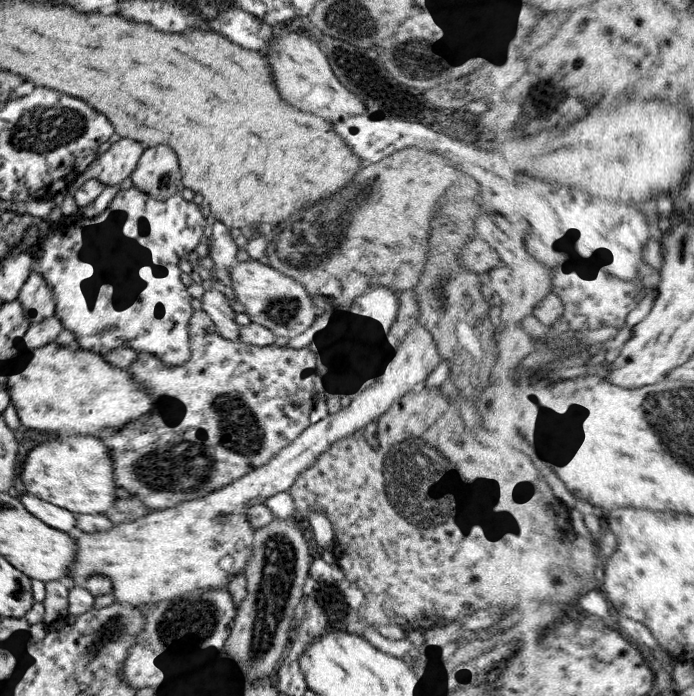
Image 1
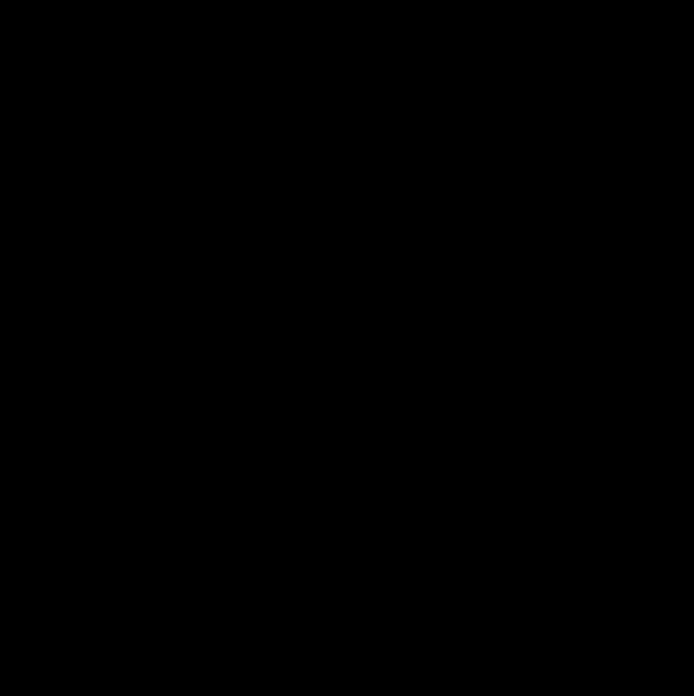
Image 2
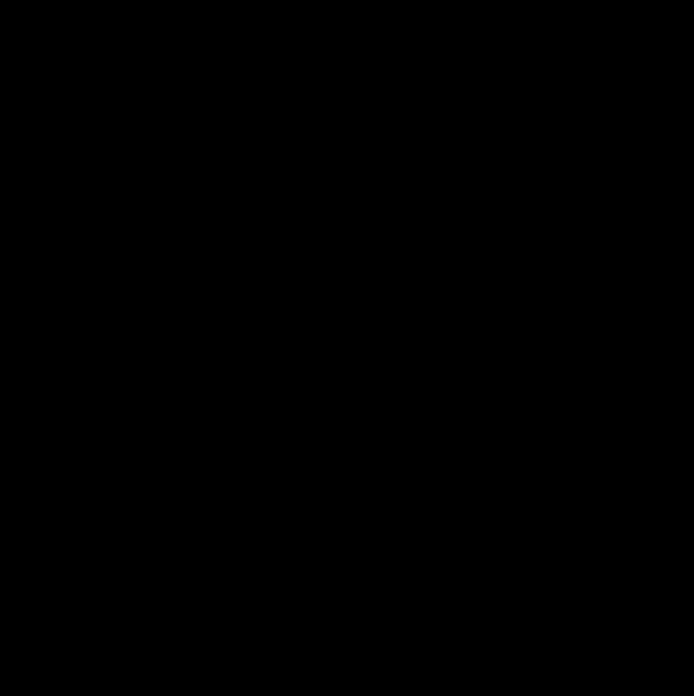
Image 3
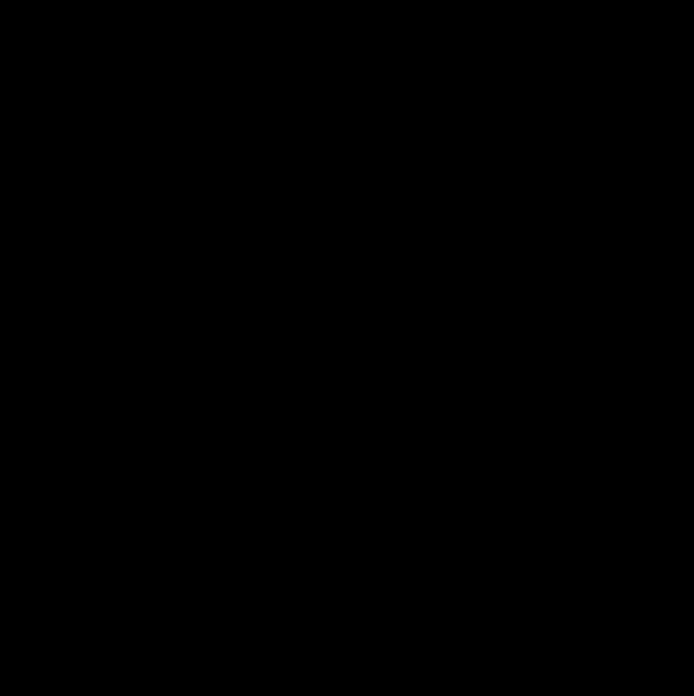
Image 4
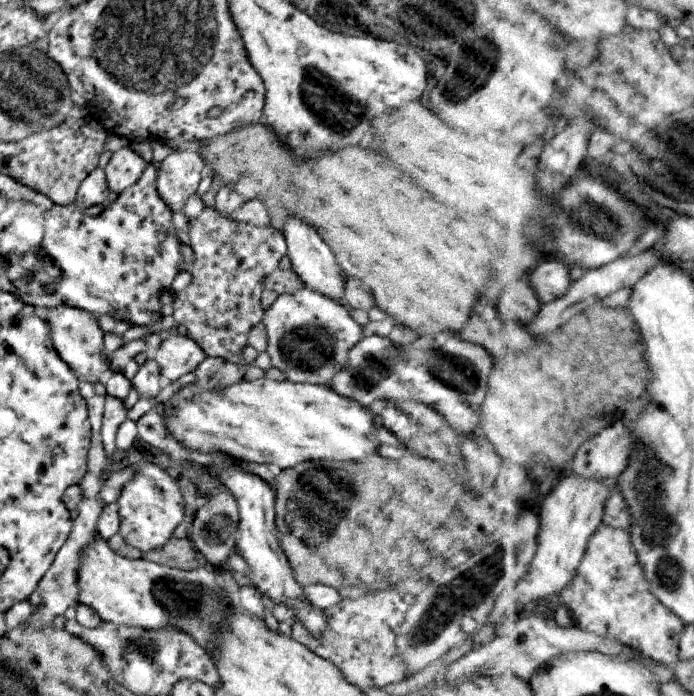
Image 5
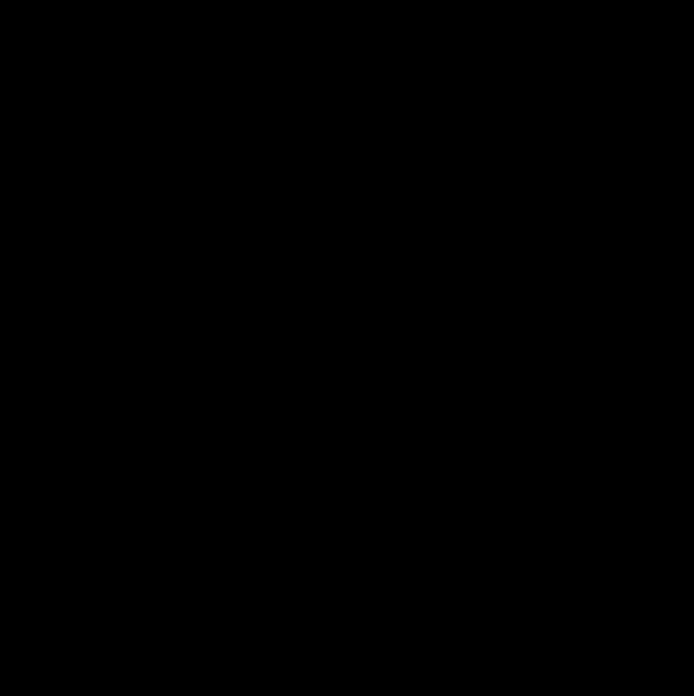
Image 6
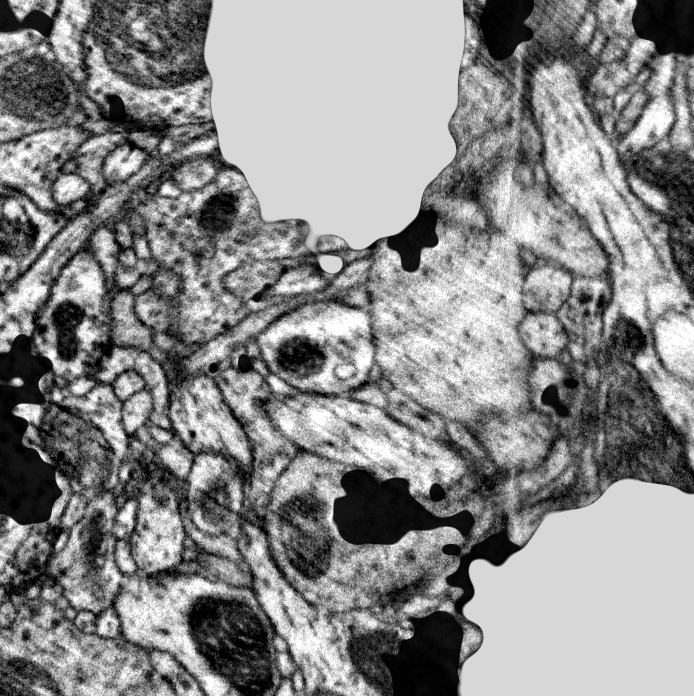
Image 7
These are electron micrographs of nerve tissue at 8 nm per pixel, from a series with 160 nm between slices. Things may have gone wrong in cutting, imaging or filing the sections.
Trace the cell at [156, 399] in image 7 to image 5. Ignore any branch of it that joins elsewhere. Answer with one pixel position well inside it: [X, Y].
[178, 355]

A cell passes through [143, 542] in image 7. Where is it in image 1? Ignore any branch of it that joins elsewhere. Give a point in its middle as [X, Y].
[64, 475]

